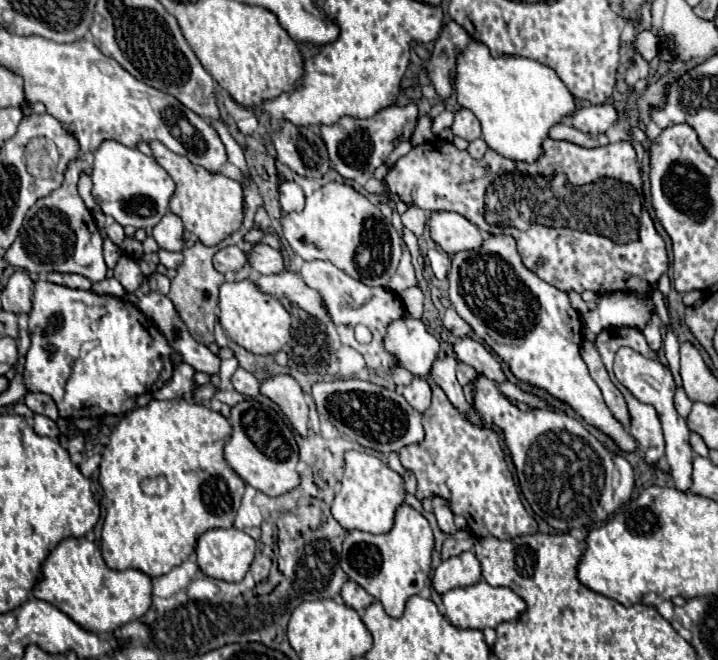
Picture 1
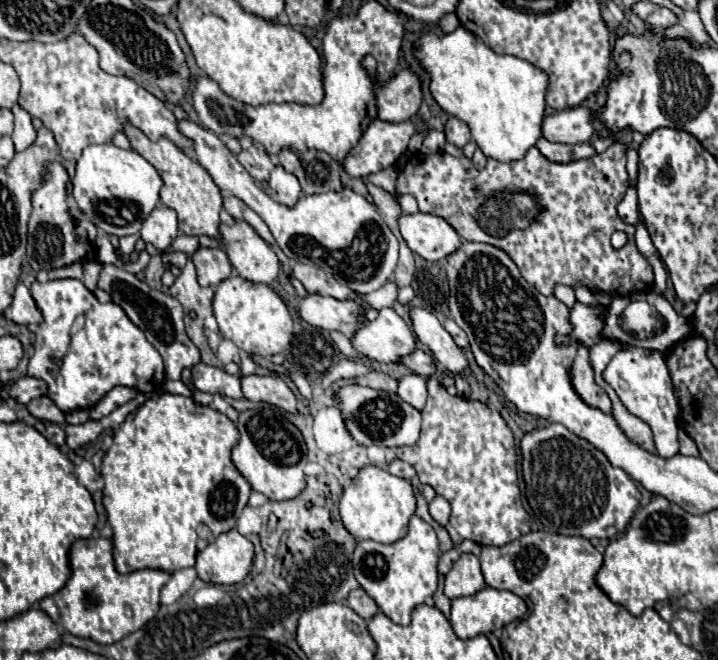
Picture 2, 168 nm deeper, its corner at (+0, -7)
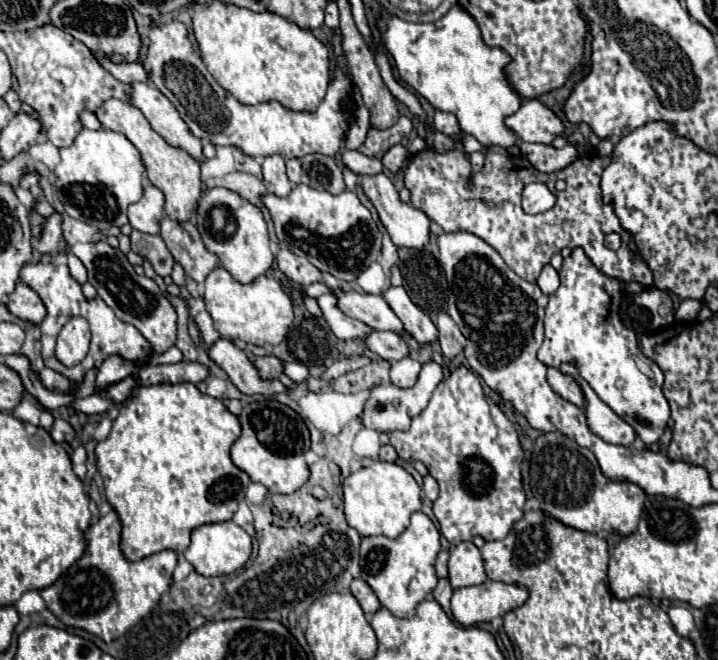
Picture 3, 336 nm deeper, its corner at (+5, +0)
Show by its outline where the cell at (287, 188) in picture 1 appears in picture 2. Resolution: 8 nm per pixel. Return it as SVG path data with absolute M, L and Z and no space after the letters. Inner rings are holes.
M276 166L270 174L270 196L278 202L278 204L284 204L288 208L296 206L300 194L302 194L302 188L300 188L300 182L296 180L294 174L286 172L282 166Z

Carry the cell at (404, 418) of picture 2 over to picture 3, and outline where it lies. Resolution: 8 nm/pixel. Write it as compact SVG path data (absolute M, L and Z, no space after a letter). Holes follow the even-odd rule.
M427 361L421 367L417 383L413 387L409 387L409 389L401 389L401 387L395 387L395 385L385 385L385 387L377 385L377 387L373 387L371 397L369 397L369 401L365 403L365 409L363 409L363 417L361 417L363 425L369 427L369 429L385 431L385 433L397 431L397 429L407 431L407 427L411 425L411 419L415 415L419 415L419 411L423 411L423 407L427 407L435 387L441 383L441 379L443 379L441 365L435 363L435 361ZM395 399L399 401L397 405L395 405Z

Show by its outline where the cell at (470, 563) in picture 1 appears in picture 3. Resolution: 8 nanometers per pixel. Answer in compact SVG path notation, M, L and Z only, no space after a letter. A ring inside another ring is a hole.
M463 541L451 549L449 581L453 589L467 585L481 585L483 581L487 581L481 553L473 545L473 541Z

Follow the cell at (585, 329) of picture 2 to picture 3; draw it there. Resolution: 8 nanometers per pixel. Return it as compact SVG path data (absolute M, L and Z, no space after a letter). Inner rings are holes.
M575 247L571 255L563 259L559 279L561 285L549 295L549 303L545 307L545 341L537 353L537 359L547 367L559 367L561 363L577 365L579 375L593 387L599 399L603 399L625 423L629 423L645 445L657 443L669 421L669 405L661 393L663 373L655 361L641 353L635 331L625 327L623 319L619 317L619 301L613 299L613 295L625 295L625 281L603 275L591 263L591 259L587 259L581 247Z

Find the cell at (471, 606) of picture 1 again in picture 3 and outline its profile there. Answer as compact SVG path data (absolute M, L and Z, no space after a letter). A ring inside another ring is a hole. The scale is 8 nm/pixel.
M485 581L481 585L455 589L451 599L451 611L457 623L469 627L495 617L505 615L511 609L521 607L529 597L529 591L519 585Z

